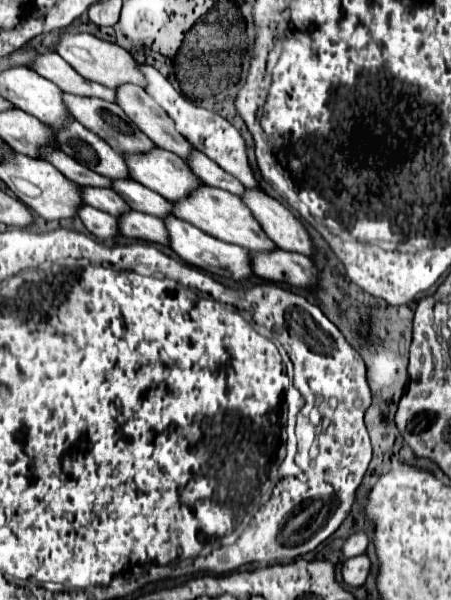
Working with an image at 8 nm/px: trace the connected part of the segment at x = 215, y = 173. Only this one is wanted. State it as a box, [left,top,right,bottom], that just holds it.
[185,149,243,195]

